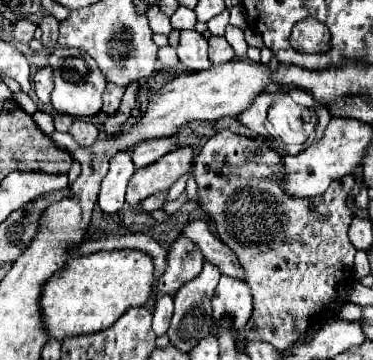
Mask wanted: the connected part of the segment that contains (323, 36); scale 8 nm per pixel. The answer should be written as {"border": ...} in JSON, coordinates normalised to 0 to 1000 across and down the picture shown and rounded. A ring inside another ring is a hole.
{"border":[[[812,53],[786,75],[775,119],[791,142],[812,147],[871,147],[882,142],[882,81],[850,53]]]}

